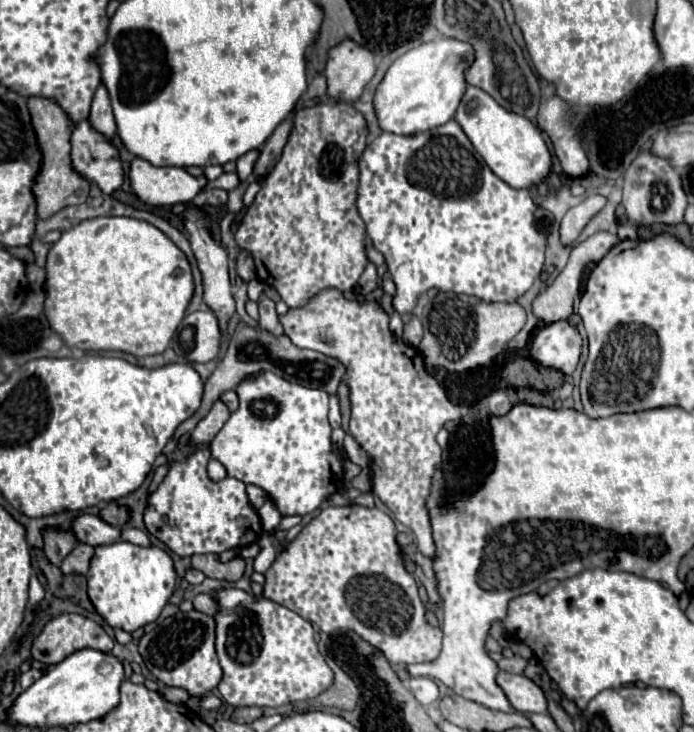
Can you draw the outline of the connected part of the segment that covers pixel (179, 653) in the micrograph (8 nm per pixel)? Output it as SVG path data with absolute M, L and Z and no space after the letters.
M197 609L187 613L177 611L173 617L167 617L163 623L151 627L139 639L139 653L145 661L145 667L162 685L187 689L191 693L187 705L195 711L199 705L199 695L215 689L223 677L223 669L215 653L215 627L215 619Z

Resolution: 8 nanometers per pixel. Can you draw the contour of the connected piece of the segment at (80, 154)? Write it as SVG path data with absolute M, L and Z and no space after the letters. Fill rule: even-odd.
M81 121L71 135L71 159L79 175L97 183L103 193L117 191L125 181L119 149L89 125Z

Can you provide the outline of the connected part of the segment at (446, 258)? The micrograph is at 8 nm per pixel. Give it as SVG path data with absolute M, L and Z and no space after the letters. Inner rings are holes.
M449 121L437 129L425 131L425 133L415 133L415 135L395 135L395 133L381 133L371 145L367 145L367 149L363 151L363 155L359 157L359 191L357 191L357 209L359 215L363 217L365 225L367 225L367 235L369 239L373 237L373 247L377 251L381 251L385 255L385 263L387 269L391 273L391 279L397 287L395 295L393 295L393 309L399 315L405 313L413 313L417 299L429 291L429 289L439 289L439 291L453 291L453 293L465 293L465 295L473 295L477 299L483 301L517 301L517 297L521 297L531 285L533 281L539 277L541 267L543 267L543 259L545 259L545 235L539 233L533 227L533 213L535 213L535 203L531 201L531 195L527 189L515 191L513 187L509 187L505 181L501 181L483 161L483 157L475 151L473 143L469 141L469 137L463 133L461 125L457 125L457 121Z

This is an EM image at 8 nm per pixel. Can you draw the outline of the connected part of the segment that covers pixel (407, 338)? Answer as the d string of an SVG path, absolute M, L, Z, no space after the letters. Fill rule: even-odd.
M411 319L411 321L405 325L403 331L405 331L405 333L403 333L403 341L405 341L407 345L419 347L421 337L423 337L423 325L421 325L417 319Z

